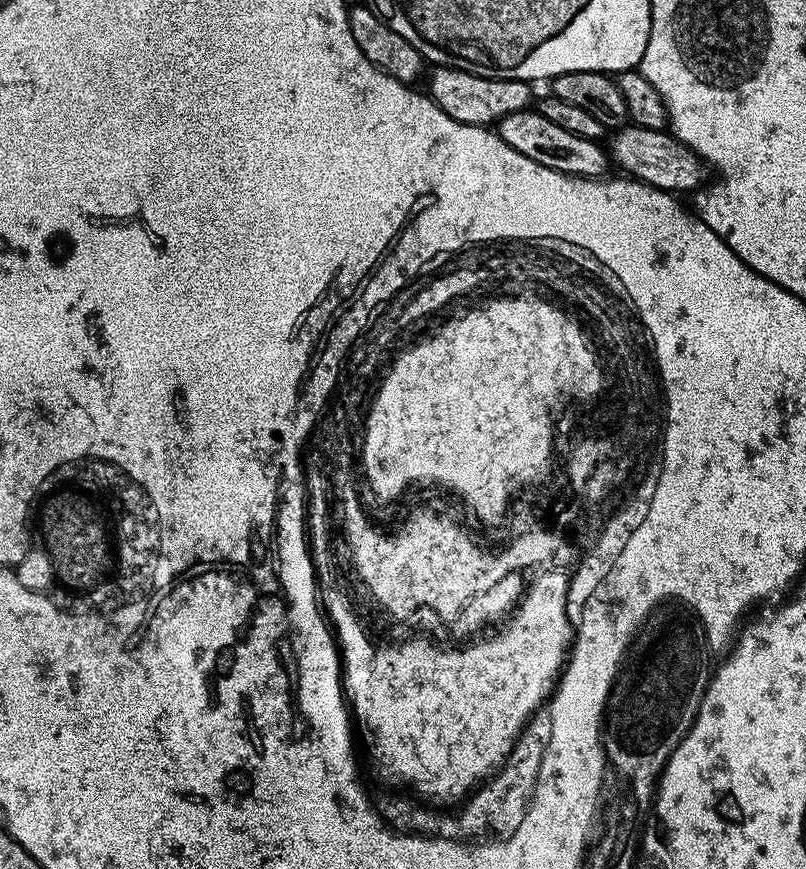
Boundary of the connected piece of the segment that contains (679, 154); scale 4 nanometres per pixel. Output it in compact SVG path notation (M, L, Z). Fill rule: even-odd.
M625 126L611 133L612 148L610 160L613 165L621 168L633 180L641 180L664 192L681 194L695 193L705 183L706 165L694 150L690 150L668 130L646 130L635 126Z

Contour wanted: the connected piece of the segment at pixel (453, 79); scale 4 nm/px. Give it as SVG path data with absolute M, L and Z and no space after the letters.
M436 66L427 73L427 95L450 118L454 118L463 124L478 124L481 126L495 125L506 114L525 111L532 100L532 92L529 81L526 80L499 80L498 78L486 78L478 74L470 74L466 70L457 68L445 68Z

